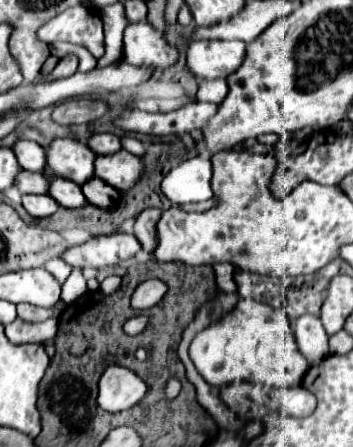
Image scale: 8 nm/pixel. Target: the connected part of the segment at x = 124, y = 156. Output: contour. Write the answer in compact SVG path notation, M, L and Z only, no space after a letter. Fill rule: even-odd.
M126 150L108 154L108 156L98 156L94 162L94 168L96 168L94 172L100 180L104 180L106 184L110 184L122 192L134 188L146 170L144 162Z

